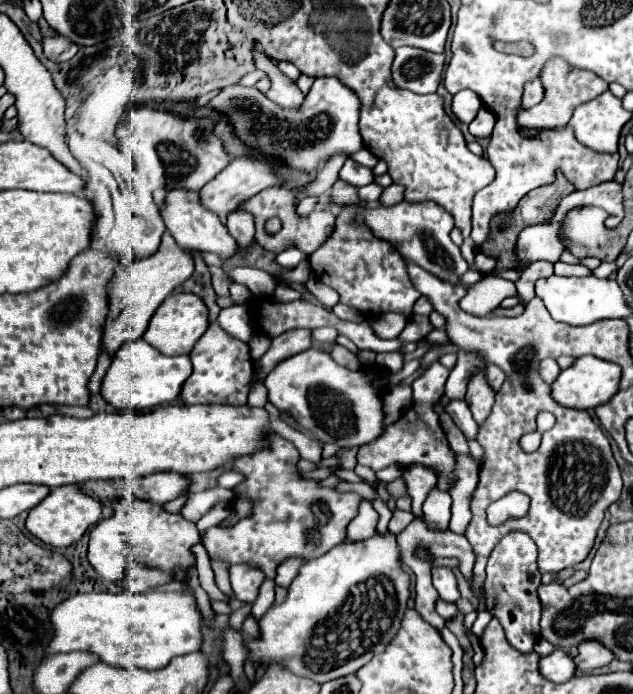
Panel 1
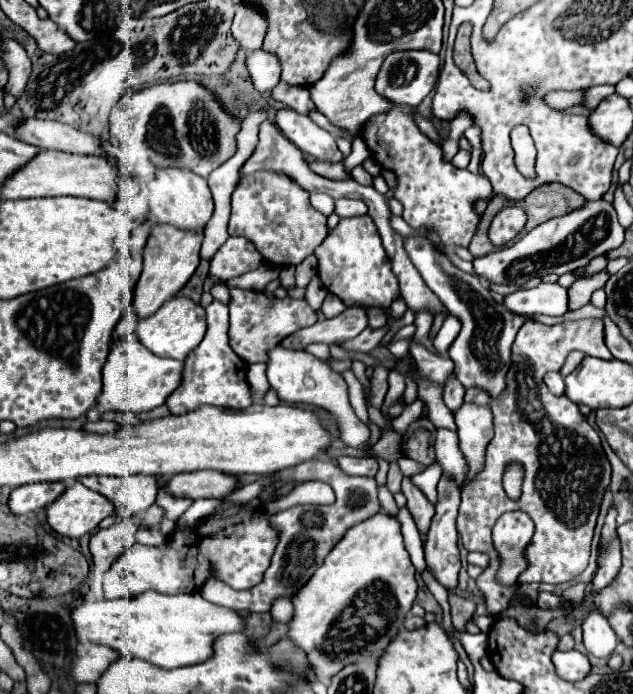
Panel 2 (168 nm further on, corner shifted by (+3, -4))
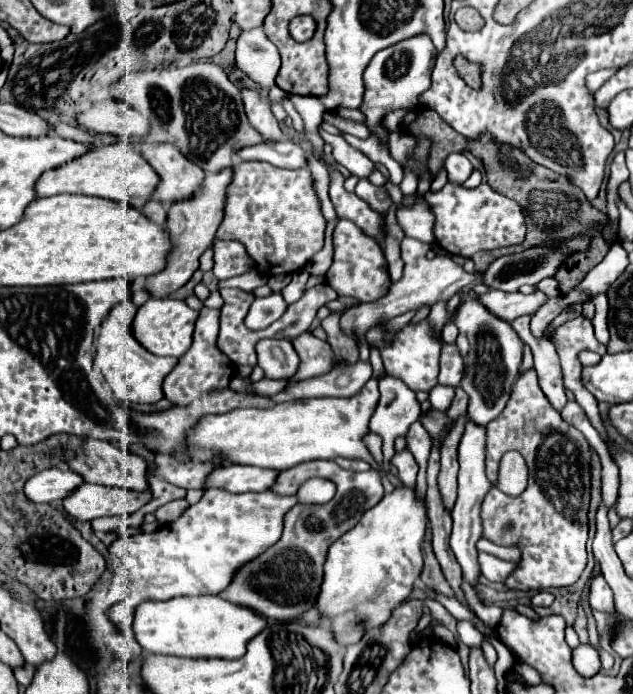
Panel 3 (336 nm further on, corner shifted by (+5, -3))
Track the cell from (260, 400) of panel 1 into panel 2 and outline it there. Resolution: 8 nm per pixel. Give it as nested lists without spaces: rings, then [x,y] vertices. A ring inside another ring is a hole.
[[[252,364],[248,366],[248,384],[256,390],[254,400],[260,402],[264,398],[262,392],[268,390],[268,380],[266,380],[266,364]]]

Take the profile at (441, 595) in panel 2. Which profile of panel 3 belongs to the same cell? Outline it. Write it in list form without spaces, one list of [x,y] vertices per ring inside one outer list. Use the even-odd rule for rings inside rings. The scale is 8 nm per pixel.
[[[418,421],[410,425],[410,431],[406,433],[406,447],[414,455],[418,463],[419,471],[416,479],[416,496],[418,499],[424,499],[427,490],[426,470],[430,449],[432,449],[432,435],[424,429],[424,425]]]

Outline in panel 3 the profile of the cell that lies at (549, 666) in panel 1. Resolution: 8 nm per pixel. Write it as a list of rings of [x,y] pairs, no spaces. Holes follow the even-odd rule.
[[[578,645],[572,651],[572,667],[582,675],[582,677],[592,677],[594,673],[600,671],[600,657],[598,651],[590,645]]]

